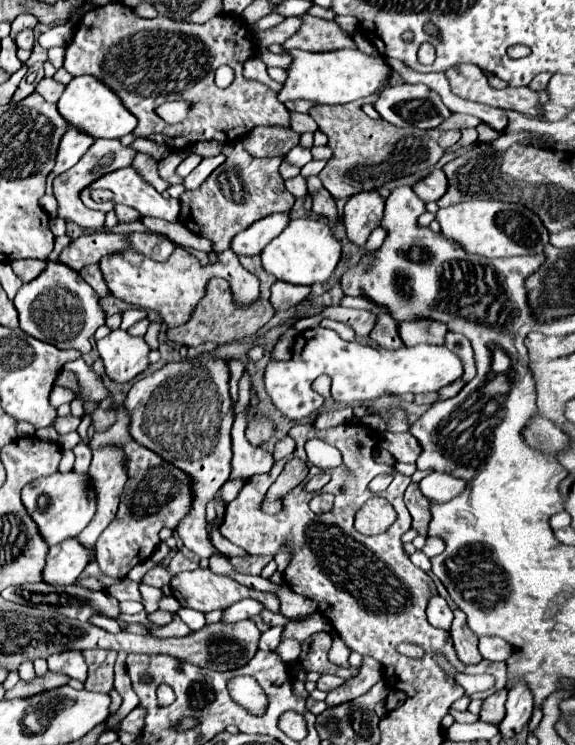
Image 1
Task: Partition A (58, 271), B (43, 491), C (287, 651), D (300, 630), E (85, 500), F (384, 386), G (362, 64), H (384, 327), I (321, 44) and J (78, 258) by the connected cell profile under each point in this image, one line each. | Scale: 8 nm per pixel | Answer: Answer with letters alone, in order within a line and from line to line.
A
B E
C
D
F
G
H
I
J

